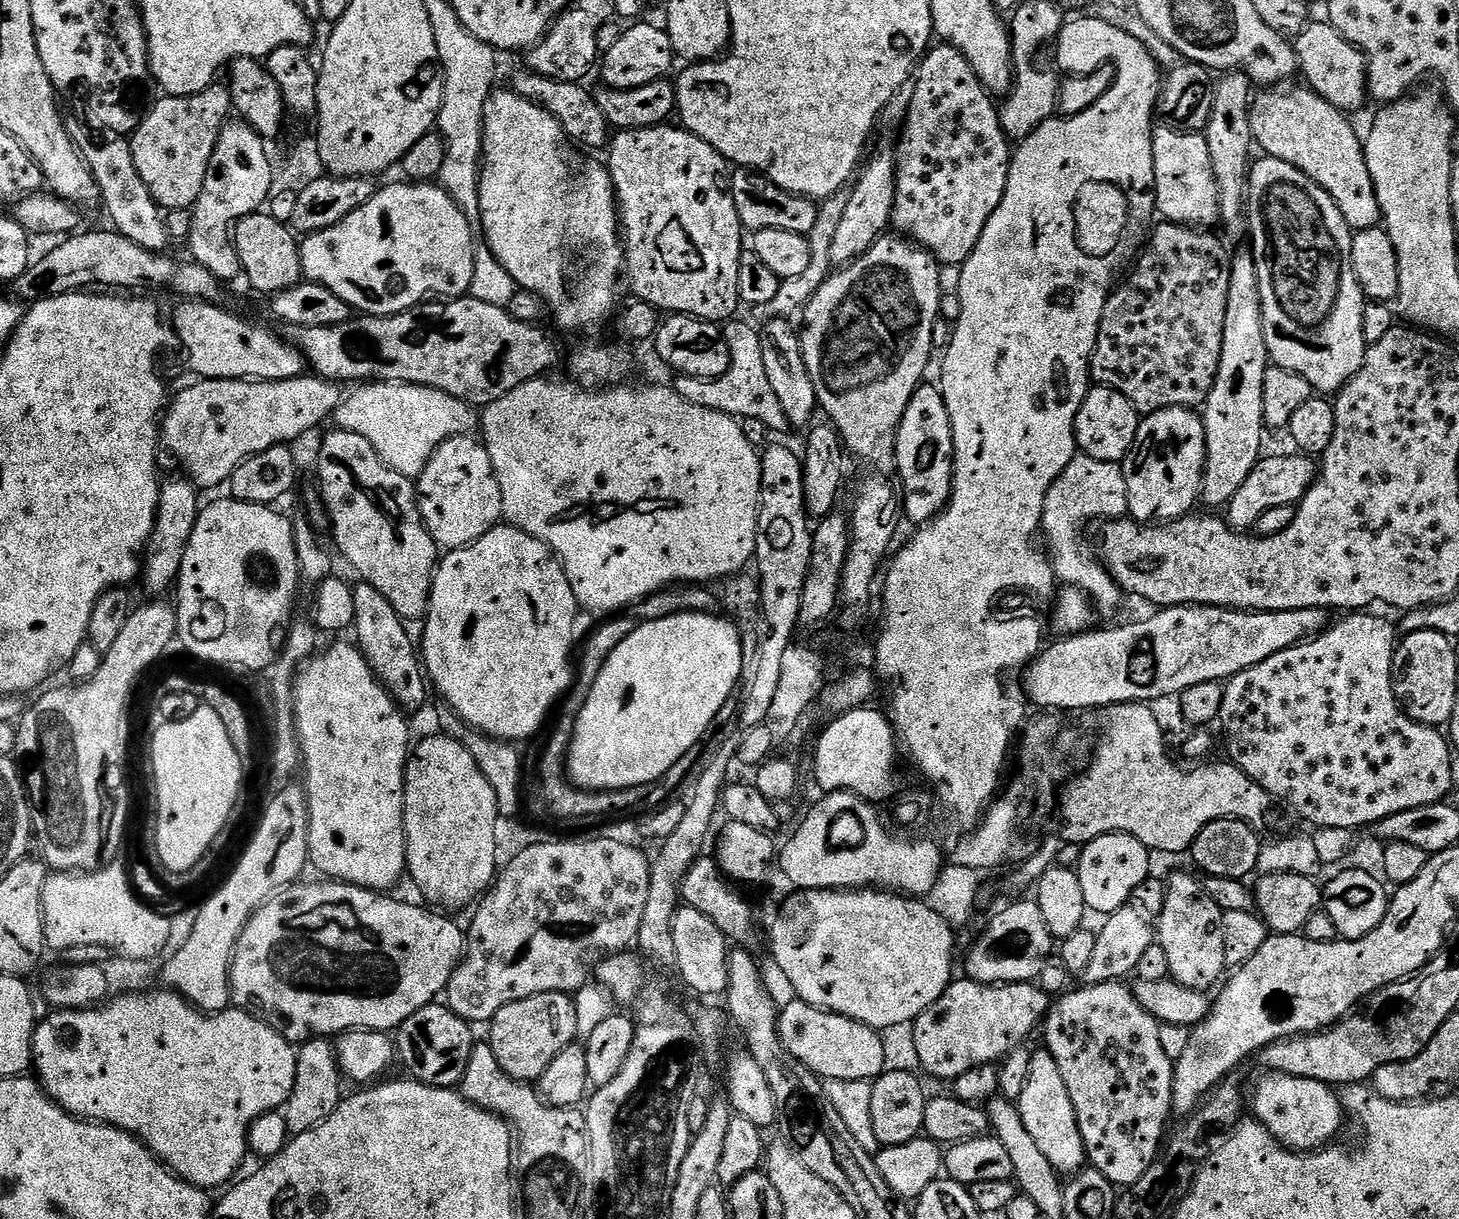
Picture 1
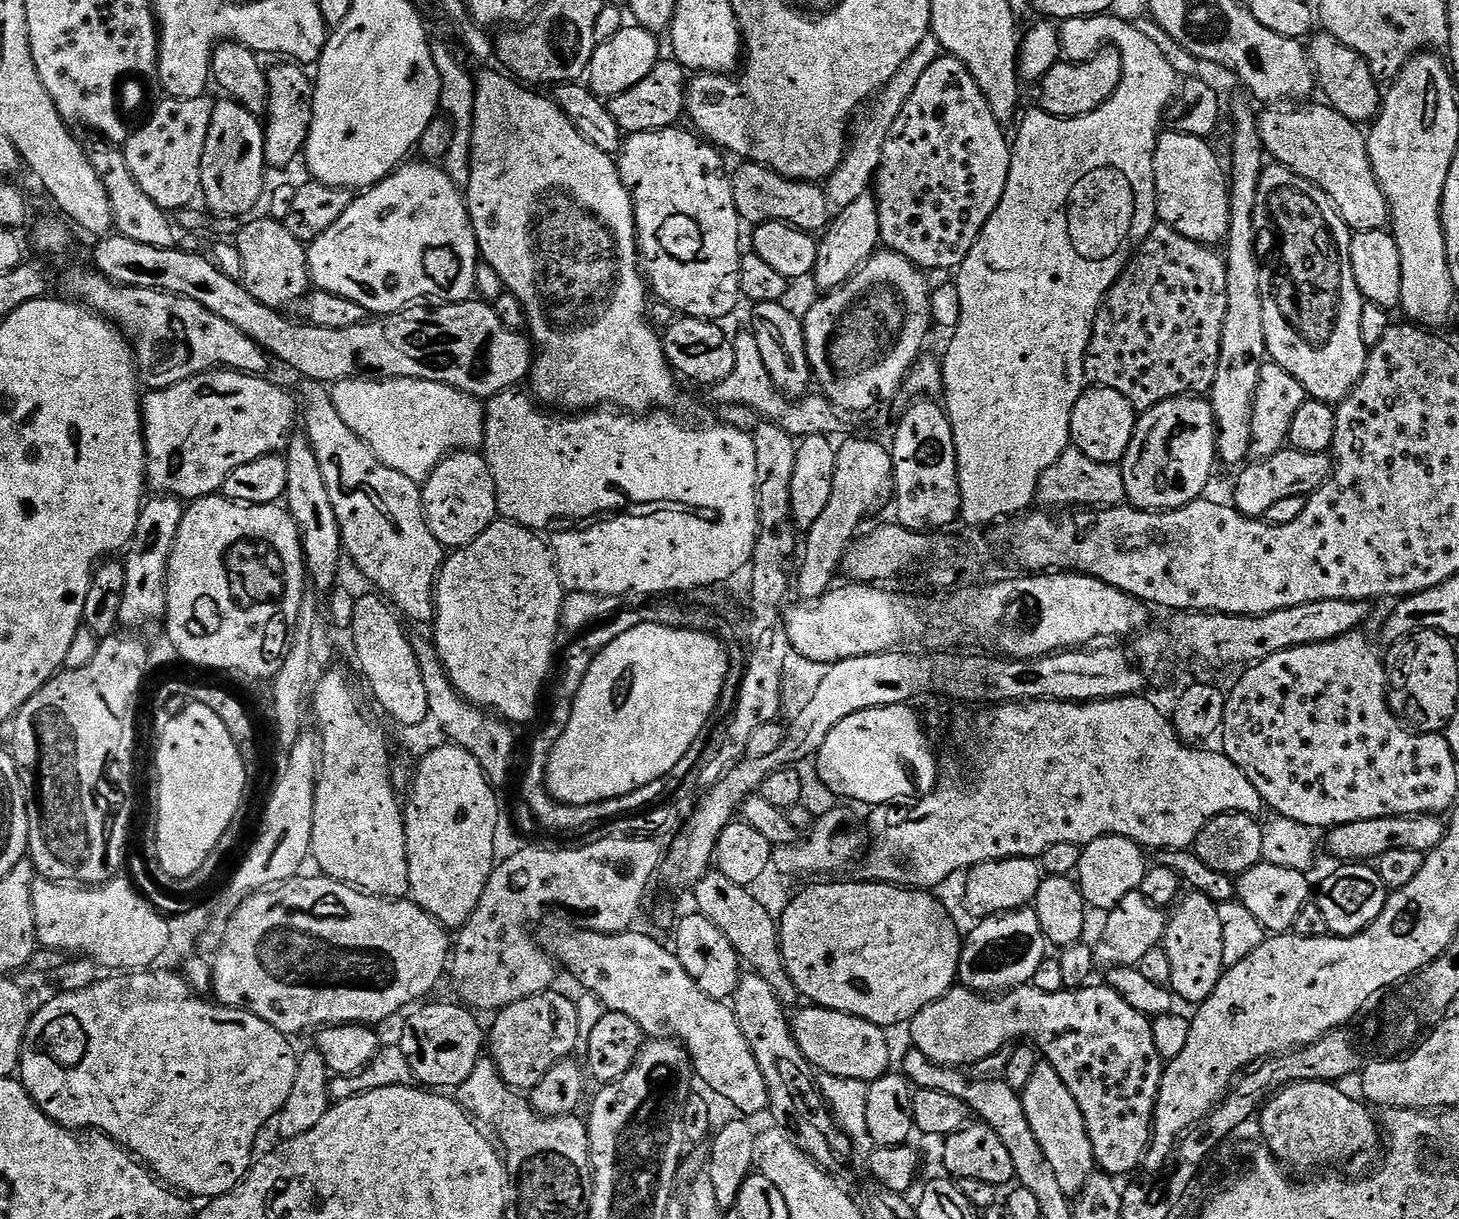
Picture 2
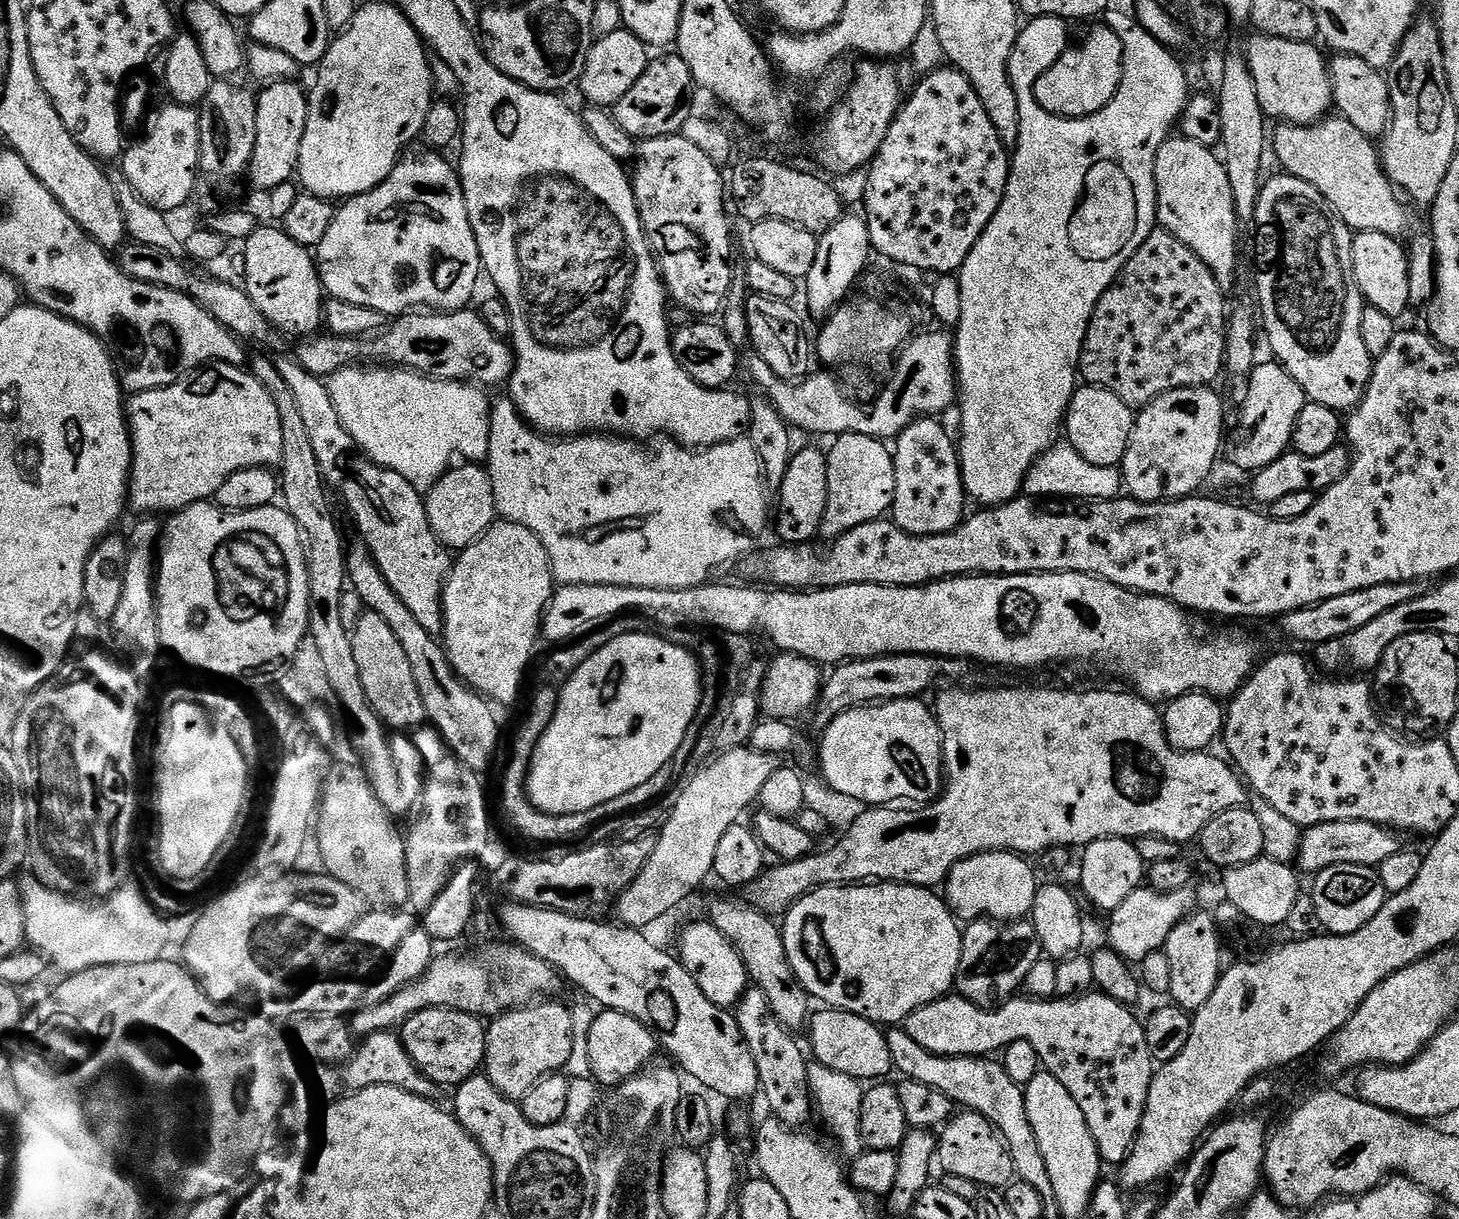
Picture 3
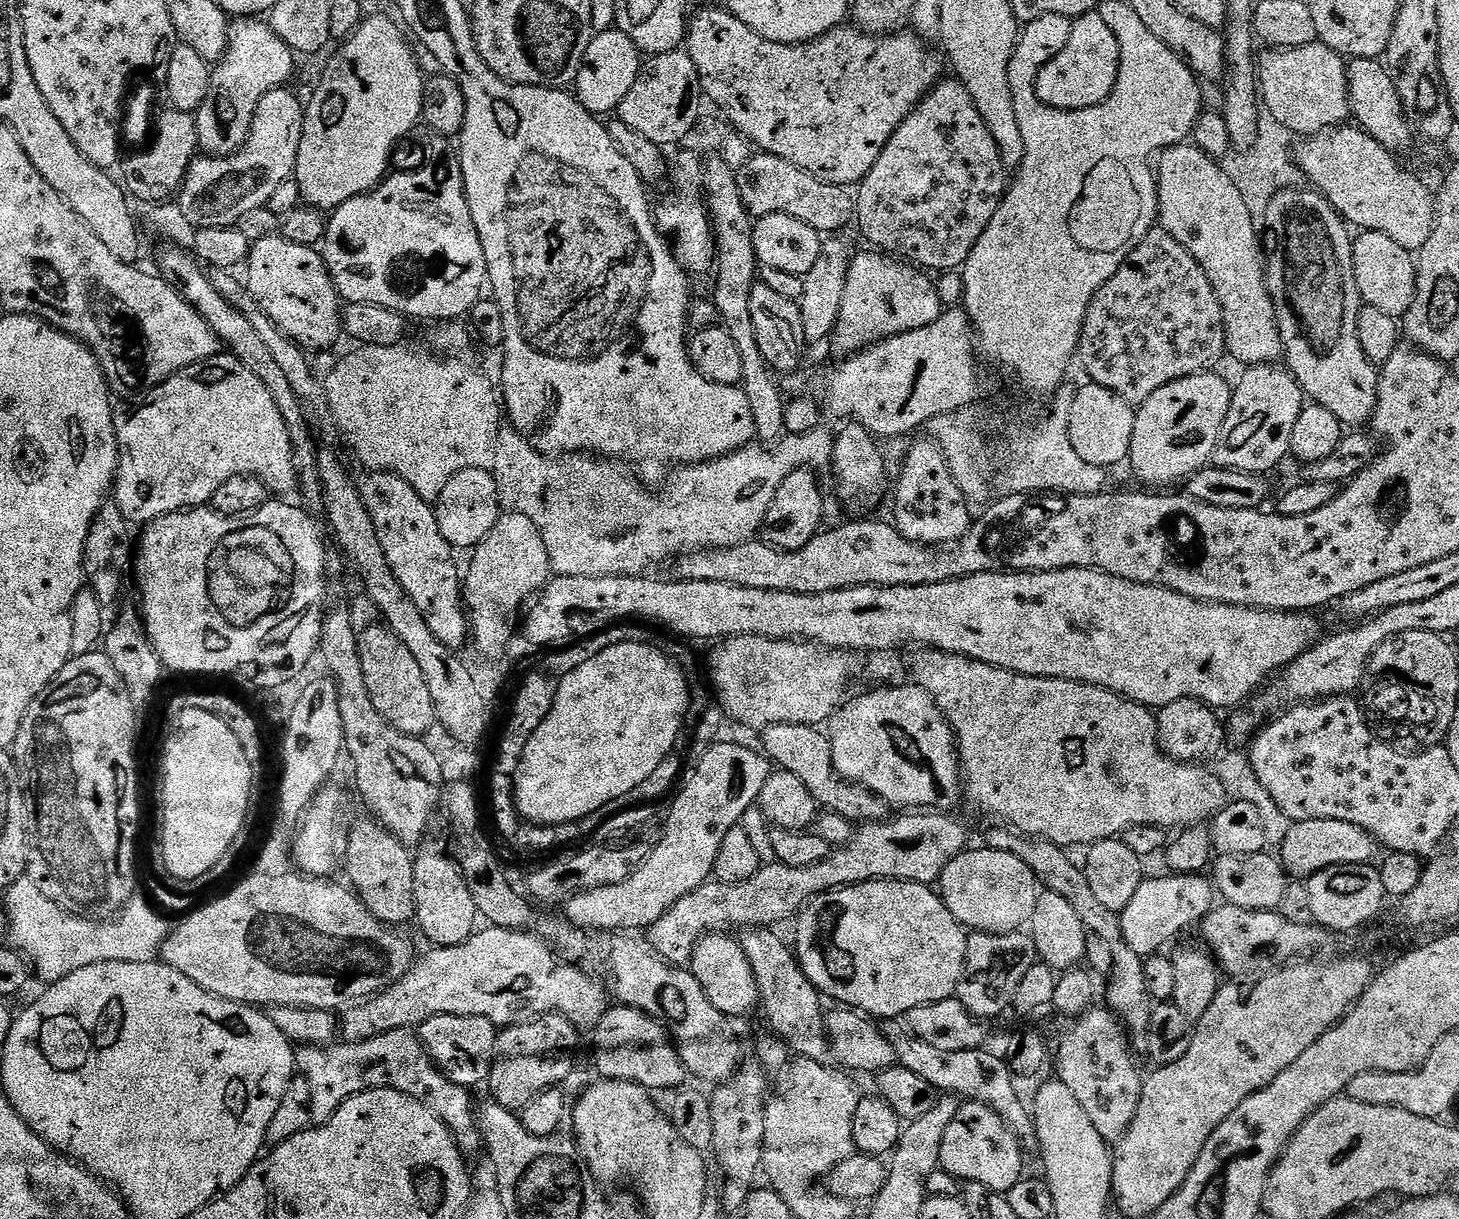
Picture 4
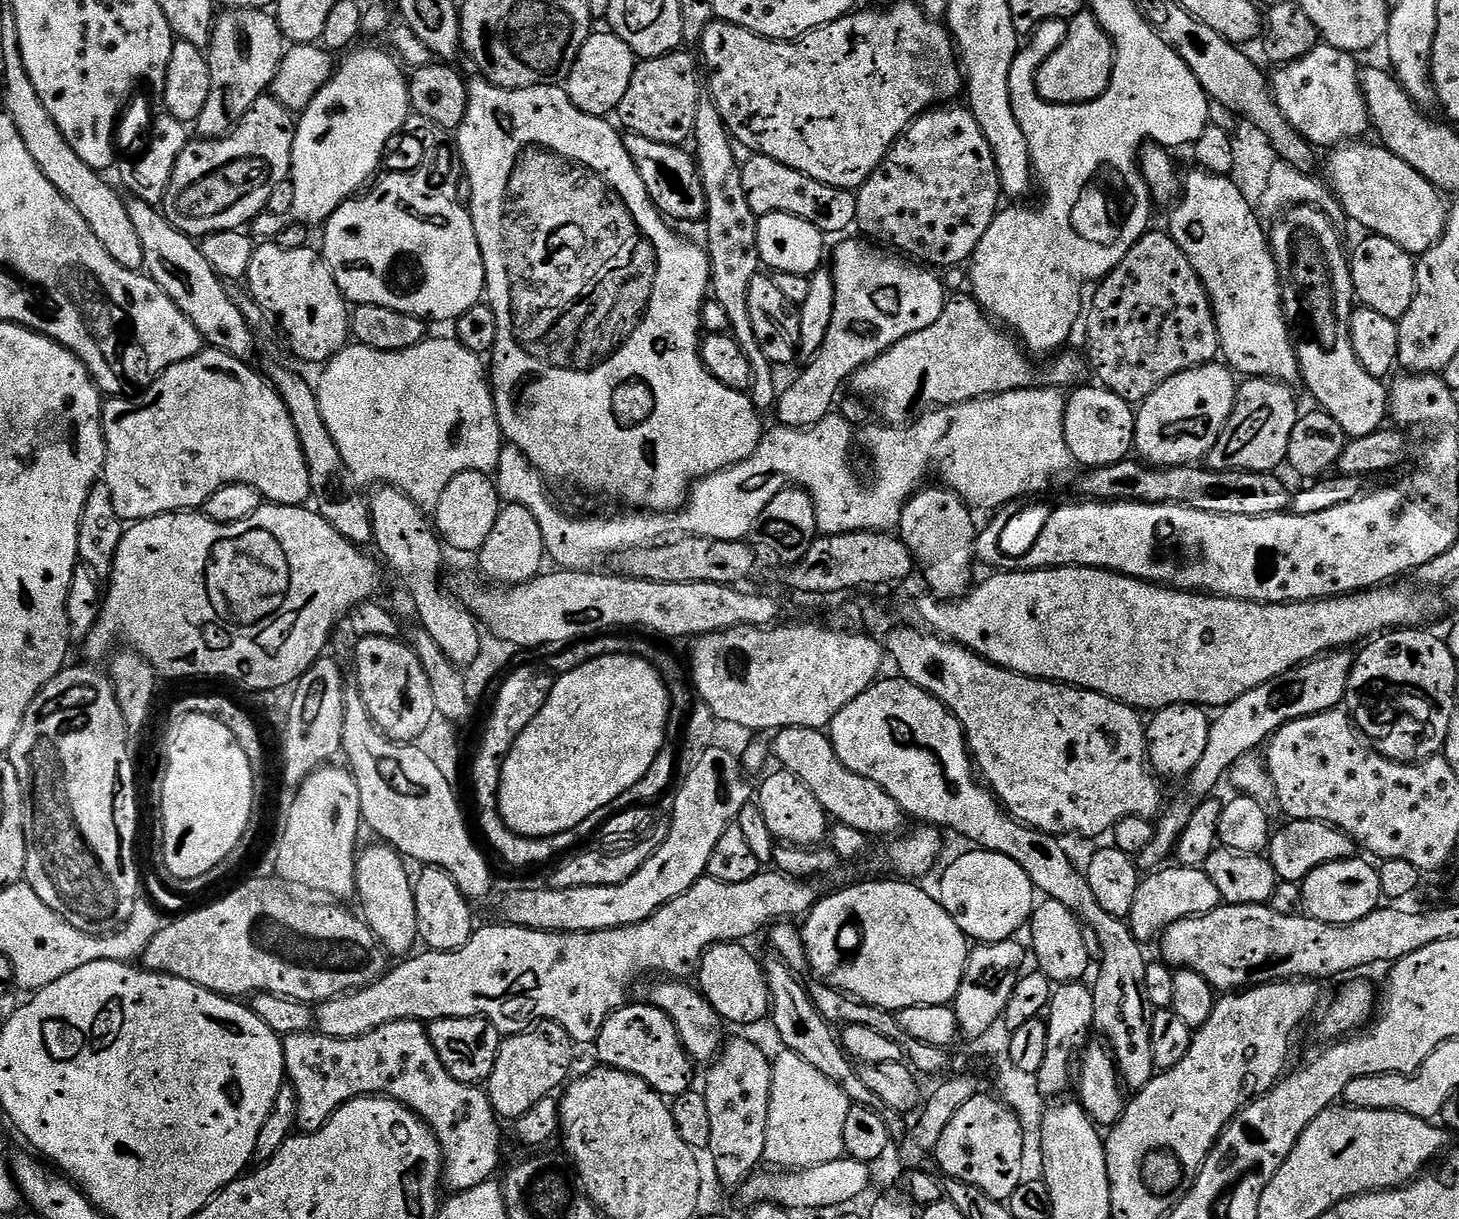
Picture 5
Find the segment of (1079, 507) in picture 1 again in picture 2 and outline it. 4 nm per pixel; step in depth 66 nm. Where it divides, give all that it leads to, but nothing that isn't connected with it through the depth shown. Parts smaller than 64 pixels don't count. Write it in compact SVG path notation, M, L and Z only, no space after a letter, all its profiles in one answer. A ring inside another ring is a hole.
M1069 446L1062 454L1062 458L1058 458L1058 462L1054 462L1054 466L1050 466L1050 470L1042 474L1036 491L1036 499L1048 510L1056 510L1052 508L1072 510L1077 506L1123 505L1126 500L1123 467L1099 464L1086 458L1086 454L1079 452L1075 446Z

